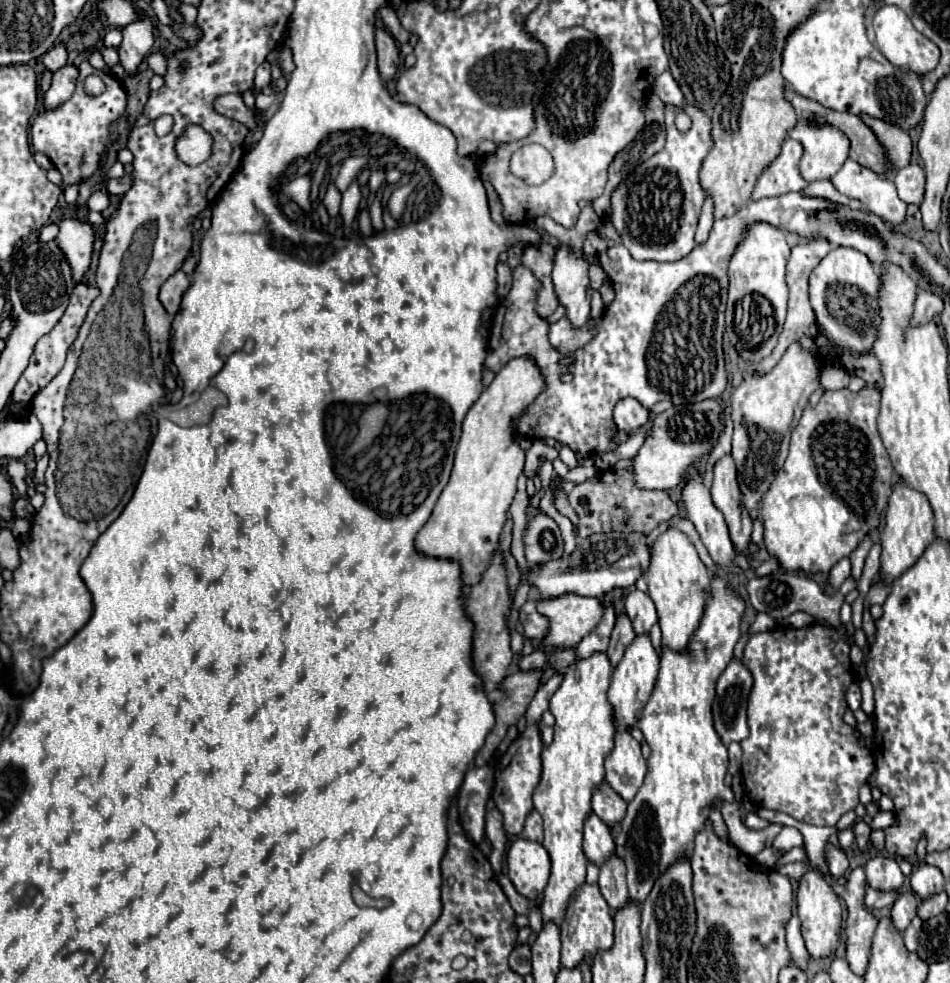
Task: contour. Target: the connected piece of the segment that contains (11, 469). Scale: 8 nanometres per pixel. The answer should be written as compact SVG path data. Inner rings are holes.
M12 459L12 461L8 461L7 474L12 485L18 490L18 495L20 497L26 497L28 487L26 477L28 476L28 471L25 462L22 461L22 459Z

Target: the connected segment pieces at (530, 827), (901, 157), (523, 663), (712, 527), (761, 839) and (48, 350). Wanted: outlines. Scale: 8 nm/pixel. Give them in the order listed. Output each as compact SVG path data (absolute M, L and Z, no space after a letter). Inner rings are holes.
M532 811L526 819L526 827L524 831L520 833L522 839L528 839L528 841L536 841L536 843L542 843L542 817Z
M862 113L860 117L874 131L878 143L882 145L884 155L886 155L886 171L890 175L900 171L900 169L904 169L906 165L910 165L910 159L912 159L912 139L910 139L910 135L904 129L900 129L898 125L886 123L882 119L870 117L866 113Z
M534 649L530 655L522 657L518 663L518 669L526 671L526 669L540 669L546 665L546 653L542 649Z
M700 475L686 481L686 485L682 489L682 497L688 507L688 519L694 523L694 527L696 527L702 543L706 545L712 561L716 563L716 567L734 565L736 551L728 537L728 527L724 523L722 513L712 503L710 491L702 485Z
M722 803L720 811L722 811L722 817L728 825L732 843L746 855L754 857L756 853L760 853L764 849L764 845L770 845L772 839L776 837L776 823L772 823L770 827L766 827L762 831L752 831L748 827L744 827L744 823L738 815L736 803Z
M78 283L78 285L74 287L74 293L72 293L72 297L70 297L70 303L68 303L68 307L66 307L62 319L54 325L54 329L52 329L50 333L46 333L44 337L38 339L38 343L36 343L36 347L34 347L34 353L32 353L32 357L30 357L30 365L26 367L26 371L22 373L22 377L18 379L18 383L16 383L14 391L12 391L12 401L10 401L10 405L8 405L10 417L26 417L26 415L30 413L30 401L34 399L34 395L36 395L40 389L44 389L44 387L52 381L52 377L62 369L64 359L66 359L66 353L68 353L70 345L74 343L74 339L78 337L78 331L80 331L80 327L82 327L82 323L84 323L84 319L86 319L88 307L92 305L92 301L94 301L98 295L100 295L98 289L92 287L92 285Z

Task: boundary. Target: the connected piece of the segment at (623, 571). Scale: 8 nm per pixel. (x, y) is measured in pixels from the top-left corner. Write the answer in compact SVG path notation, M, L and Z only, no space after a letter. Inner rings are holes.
M596 533L578 541L572 555L564 555L560 561L538 565L528 571L528 583L536 587L542 597L558 597L562 593L578 593L586 597L604 597L612 591L624 591L636 585L640 575L646 575L652 559L652 545L646 541L646 533Z

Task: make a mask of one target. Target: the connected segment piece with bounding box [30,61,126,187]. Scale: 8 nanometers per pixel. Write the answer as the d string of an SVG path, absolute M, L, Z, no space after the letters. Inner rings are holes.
M82 61L78 69L80 69L80 75L78 75L74 95L56 109L42 109L34 117L32 127L30 127L32 147L36 151L46 153L50 157L50 161L56 165L56 169L62 173L62 181L64 181L62 187L66 187L70 183L82 183L98 169L98 161L100 161L100 157L106 149L108 137L110 137L108 125L114 119L118 119L126 107L122 83L114 75L94 69L88 61ZM88 75L98 75L104 81L106 91L100 95L88 95L84 91L84 79Z

